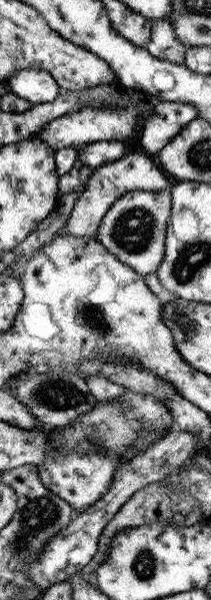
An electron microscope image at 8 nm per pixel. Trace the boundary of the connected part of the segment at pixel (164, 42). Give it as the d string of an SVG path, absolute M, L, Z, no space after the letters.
M149 20L149 22L150 37L145 48L148 53L159 60L183 65L187 46L176 39L168 20Z

